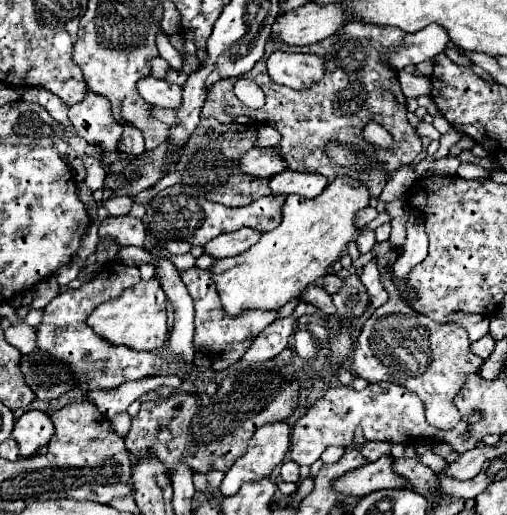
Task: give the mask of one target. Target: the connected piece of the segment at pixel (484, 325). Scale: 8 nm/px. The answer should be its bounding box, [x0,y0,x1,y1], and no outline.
[452,313,490,342]

